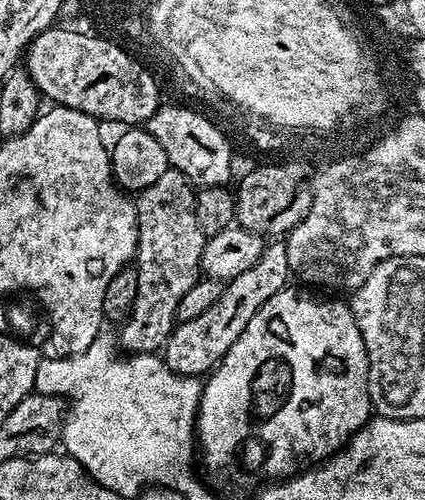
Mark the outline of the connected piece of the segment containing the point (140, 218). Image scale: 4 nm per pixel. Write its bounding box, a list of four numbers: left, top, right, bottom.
[118,168,206,355]

